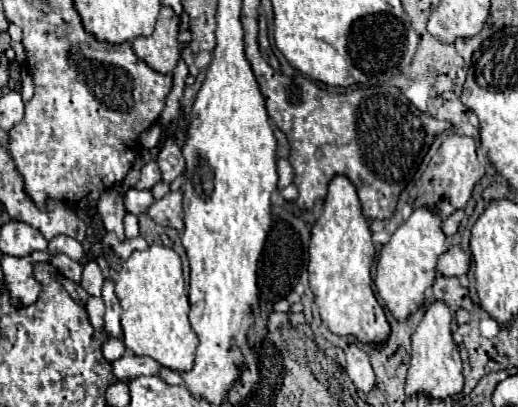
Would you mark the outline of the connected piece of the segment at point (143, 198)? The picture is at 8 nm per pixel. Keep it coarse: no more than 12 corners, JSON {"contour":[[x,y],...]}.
{"contour":[[130,188],[124,206],[132,214],[142,214],[154,202],[150,190]]}

